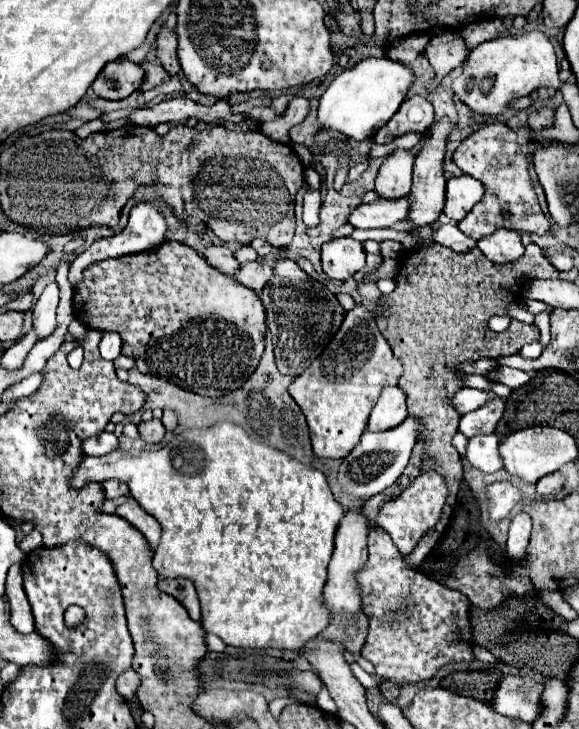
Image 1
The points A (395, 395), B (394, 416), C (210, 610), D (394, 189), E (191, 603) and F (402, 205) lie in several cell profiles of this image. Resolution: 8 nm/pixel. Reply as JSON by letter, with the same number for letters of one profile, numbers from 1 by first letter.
{"A":1,"B":1,"C":2,"D":3,"E":4,"F":5}

